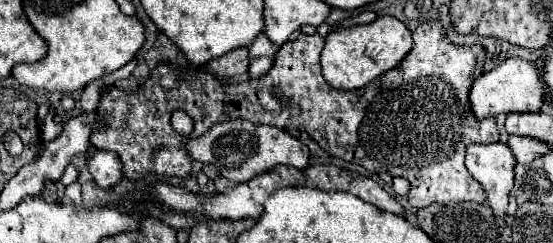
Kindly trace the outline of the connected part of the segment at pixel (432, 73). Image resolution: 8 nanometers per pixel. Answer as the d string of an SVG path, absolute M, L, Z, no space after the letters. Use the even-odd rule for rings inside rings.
M437 19L421 23L413 31L413 41L415 45L409 51L407 59L403 59L397 67L383 73L379 79L371 81L363 89L355 91L331 89L323 79L319 55L325 47L325 39L319 33L301 33L295 39L283 43L283 47L279 47L275 55L271 71L259 79L247 79L243 83L223 85L211 73L205 73L201 69L191 71L191 75L187 75L185 79L179 79L177 75L181 75L183 69L161 63L151 71L149 79L135 93L127 93L117 87L109 87L103 91L97 111L99 129L91 135L91 145L103 151L115 151L121 157L123 173L129 179L141 179L149 173L157 177L187 177L191 173L193 163L191 155L185 149L187 137L175 133L169 123L171 113L181 109L195 121L191 137L201 137L215 123L225 123L231 119L247 119L253 123L275 125L285 131L307 131L333 157L357 163L365 167L369 173L389 173L405 177L411 185L407 197L415 209L429 207L431 203L483 203L487 195L481 183L471 177L463 159L469 143L499 141L495 117L487 121L477 121L469 103L469 89L473 81L483 73L485 49L481 45L451 43L445 35L443 23Z

